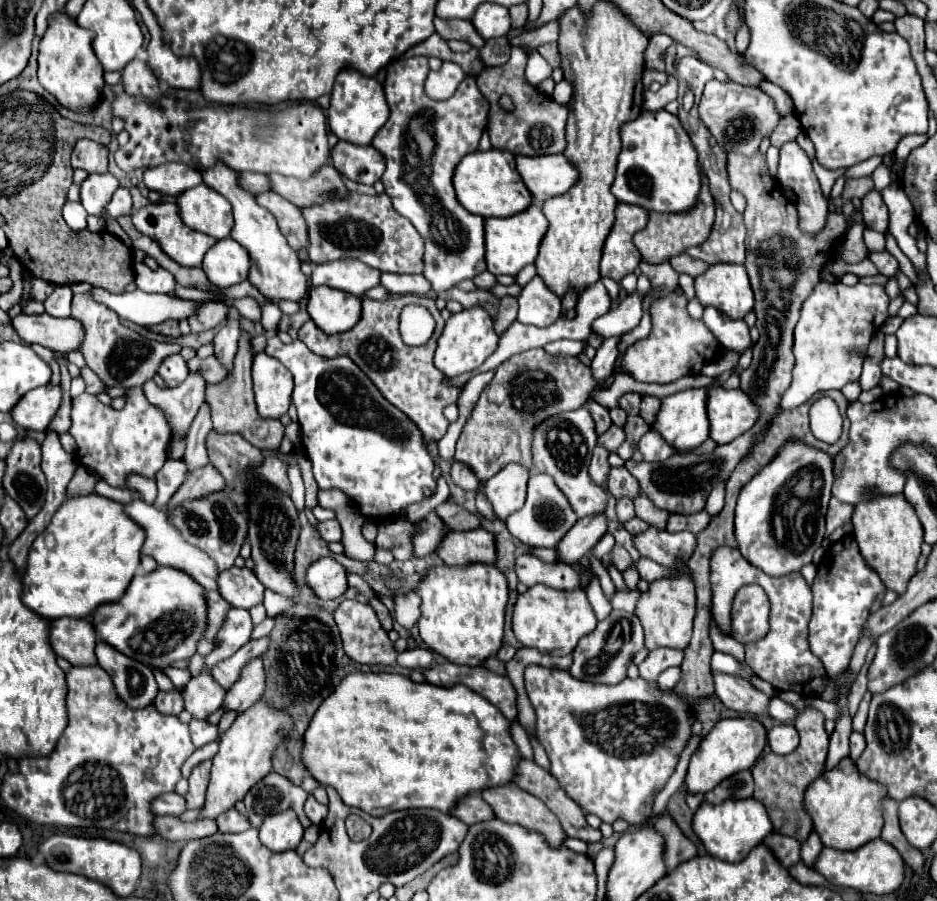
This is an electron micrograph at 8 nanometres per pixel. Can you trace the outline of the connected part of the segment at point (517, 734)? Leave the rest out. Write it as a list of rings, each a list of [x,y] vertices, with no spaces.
[[[511,723],[510,732],[513,741],[517,745],[522,757],[533,760],[533,750],[528,734],[519,723]]]

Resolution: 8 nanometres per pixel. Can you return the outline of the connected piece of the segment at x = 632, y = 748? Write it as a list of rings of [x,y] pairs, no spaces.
[[[528,666],[524,672],[526,692],[536,710],[536,736],[550,758],[550,772],[558,784],[574,798],[586,814],[596,814],[602,822],[612,824],[622,818],[632,826],[642,826],[652,810],[652,794],[672,776],[680,752],[690,738],[694,714],[672,692],[658,690],[656,682],[622,680],[616,686],[582,682],[566,670]]]

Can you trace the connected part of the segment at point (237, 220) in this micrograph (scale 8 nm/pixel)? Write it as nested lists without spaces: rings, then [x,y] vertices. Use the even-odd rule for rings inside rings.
[[[216,164],[214,168],[208,168],[206,172],[202,170],[202,178],[204,178],[206,186],[210,186],[212,190],[226,196],[226,200],[232,204],[234,228],[232,228],[230,236],[234,240],[238,240],[252,258],[252,268],[250,268],[250,278],[248,278],[250,284],[256,286],[260,290],[260,294],[274,304],[278,304],[282,300],[300,302],[302,298],[306,298],[310,284],[308,284],[308,278],[300,270],[302,260],[300,260],[298,252],[288,246],[286,238],[282,238],[282,234],[276,226],[276,218],[272,218],[268,214],[268,210],[262,210],[262,206],[256,204],[256,200],[250,192],[242,190],[236,184],[236,172],[226,168],[224,164]]]

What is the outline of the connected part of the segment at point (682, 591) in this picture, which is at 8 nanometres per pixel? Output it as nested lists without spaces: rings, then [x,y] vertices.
[[[686,576],[664,578],[664,580],[652,582],[648,592],[640,594],[636,602],[636,616],[640,618],[642,628],[644,628],[644,646],[648,650],[662,648],[662,646],[686,650],[686,646],[690,644],[694,612],[696,612],[694,584]]]

